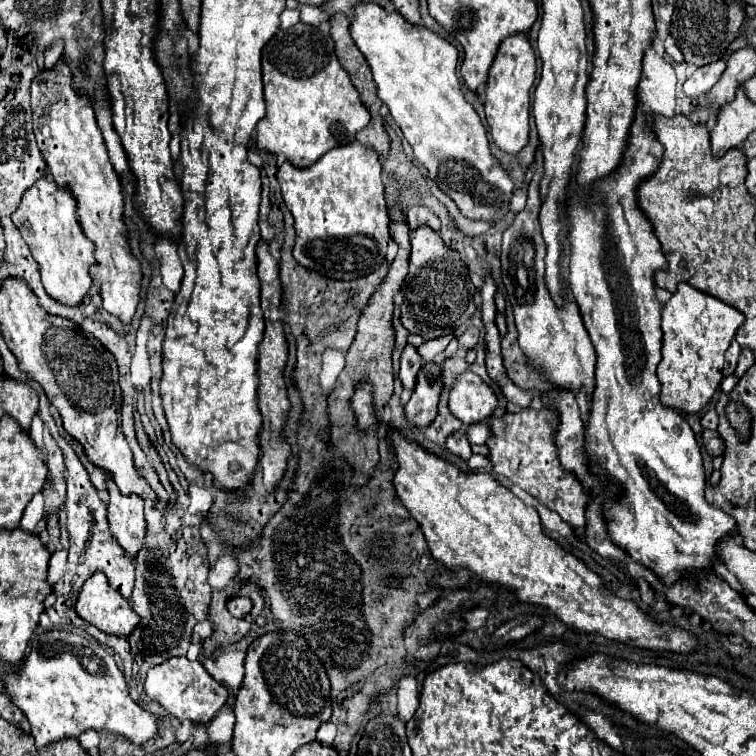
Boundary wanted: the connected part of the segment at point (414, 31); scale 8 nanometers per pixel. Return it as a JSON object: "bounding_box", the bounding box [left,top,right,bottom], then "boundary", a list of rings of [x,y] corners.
{"bounding_box":[350,2,514,220],"boundary":[[[374,2],[356,6],[350,32],[372,68],[378,98],[390,108],[416,160],[428,170],[428,178],[456,202],[468,220],[504,218],[510,212],[514,182],[490,152],[486,128],[464,98],[456,76],[458,50],[432,30],[408,24],[398,12],[386,12]]]}

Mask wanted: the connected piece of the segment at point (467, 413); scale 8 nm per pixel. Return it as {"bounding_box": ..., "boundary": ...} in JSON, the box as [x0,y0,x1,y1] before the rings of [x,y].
{"bounding_box":[450,372,498,424],"boundary":[[[464,372],[456,378],[450,392],[450,412],[464,424],[478,424],[492,416],[498,400],[492,388],[474,372]]]}

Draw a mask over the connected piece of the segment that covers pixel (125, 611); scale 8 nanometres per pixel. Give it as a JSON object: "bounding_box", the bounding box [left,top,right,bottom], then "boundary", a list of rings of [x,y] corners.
{"bounding_box":[76,572,140,636],"boundary":[[[94,572],[82,586],[76,602],[78,614],[106,634],[128,636],[140,622],[128,600],[110,588],[104,572]]]}

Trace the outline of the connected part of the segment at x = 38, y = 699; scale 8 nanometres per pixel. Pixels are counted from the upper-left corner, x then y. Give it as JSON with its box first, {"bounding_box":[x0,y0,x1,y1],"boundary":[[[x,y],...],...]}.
{"bounding_box":[4,630,158,748],"boundary":[[[50,630],[34,636],[24,666],[20,666],[20,672],[8,674],[4,682],[12,702],[18,704],[18,708],[28,716],[28,722],[32,726],[32,736],[36,738],[38,748],[52,744],[52,740],[62,740],[70,736],[80,738],[80,734],[86,730],[120,734],[136,746],[146,744],[158,734],[158,718],[152,712],[140,708],[130,698],[124,674],[116,666],[114,658],[92,636],[78,636],[66,630]]]}

